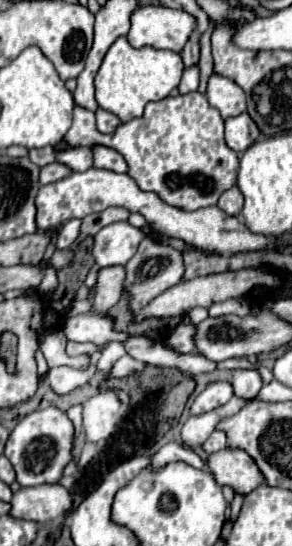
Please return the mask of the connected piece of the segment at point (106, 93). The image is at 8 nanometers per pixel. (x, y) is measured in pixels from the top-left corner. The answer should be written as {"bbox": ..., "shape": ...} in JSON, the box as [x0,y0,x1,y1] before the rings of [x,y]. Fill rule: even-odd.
{"bbox":[94,37,184,123],"shape":[[[120,37],[108,49],[102,67],[94,79],[96,87],[96,103],[100,109],[114,113],[122,123],[142,117],[146,103],[160,101],[170,95],[174,87],[178,87],[184,71],[182,57],[174,51],[160,51],[154,47],[134,49],[126,43],[126,37]]]}

